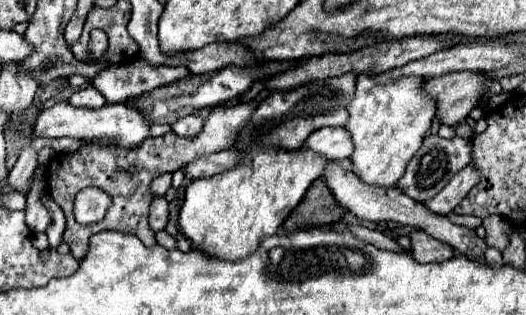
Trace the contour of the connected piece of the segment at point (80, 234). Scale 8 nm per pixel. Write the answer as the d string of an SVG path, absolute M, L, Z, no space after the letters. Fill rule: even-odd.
M240 103L234 107L214 107L204 123L204 129L192 139L180 139L176 133L168 131L162 137L144 139L144 143L140 143L134 149L86 145L86 147L74 151L72 155L70 153L54 155L46 167L46 185L48 185L50 197L64 209L66 231L62 235L62 241L70 245L70 253L80 261L86 255L90 235L100 233L100 231L132 233L144 245L152 247L156 243L154 231L148 225L148 207L154 199L150 195L152 179L162 173L174 173L178 169L184 169L194 159L230 149L234 145L234 139L236 139L240 127L244 127L244 123L248 121L248 115L252 115L254 109L256 109L254 103ZM86 187L100 187L112 197L112 207L108 209L106 217L96 225L80 225L72 215L74 197L78 191L82 191Z

